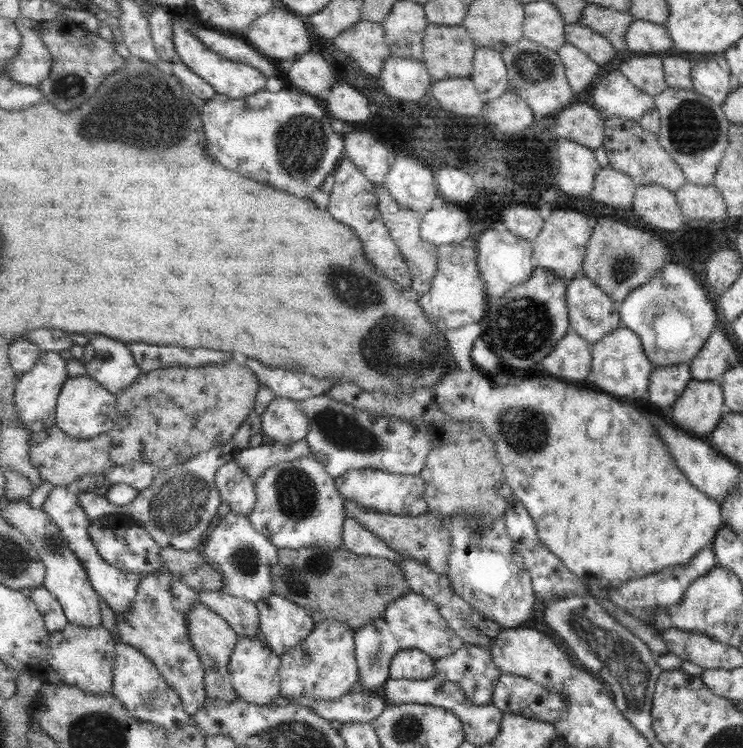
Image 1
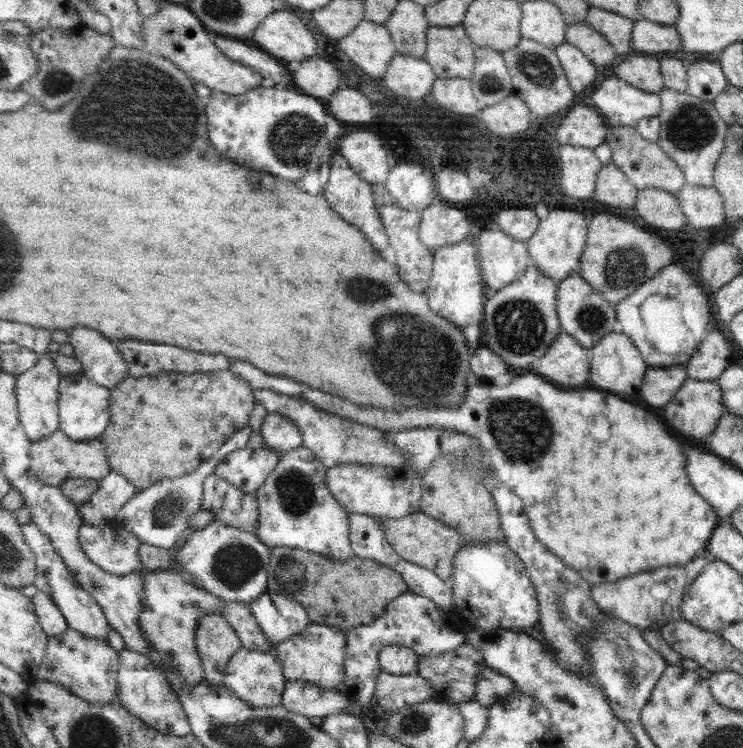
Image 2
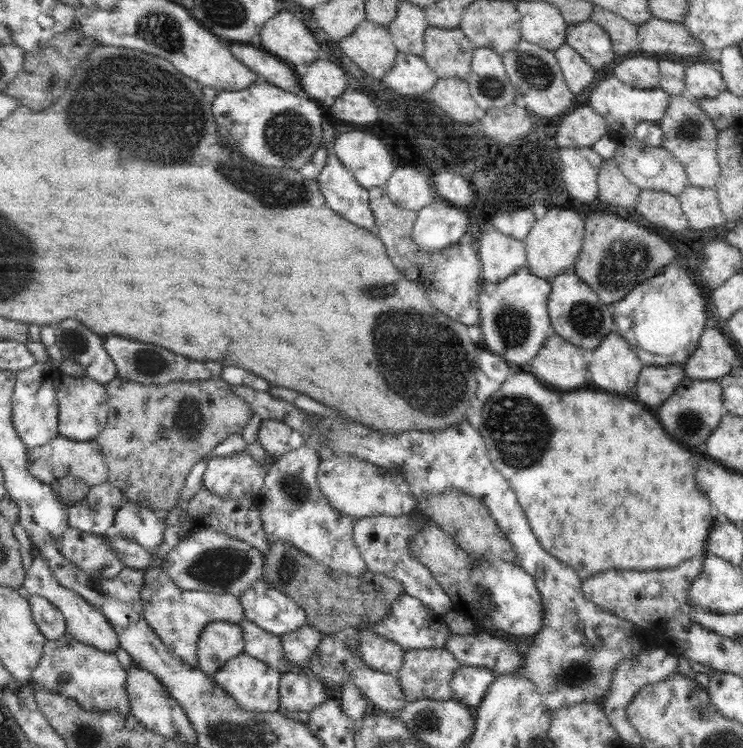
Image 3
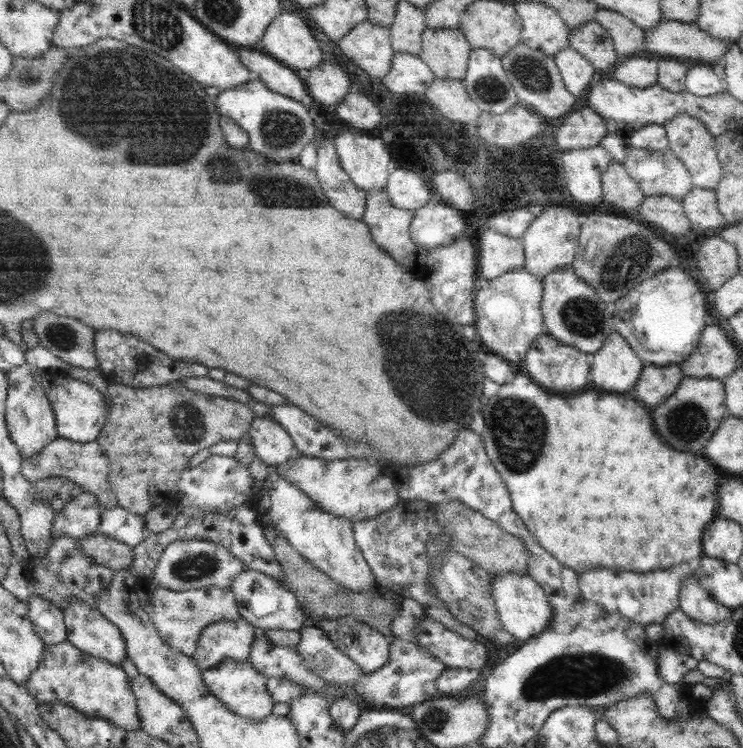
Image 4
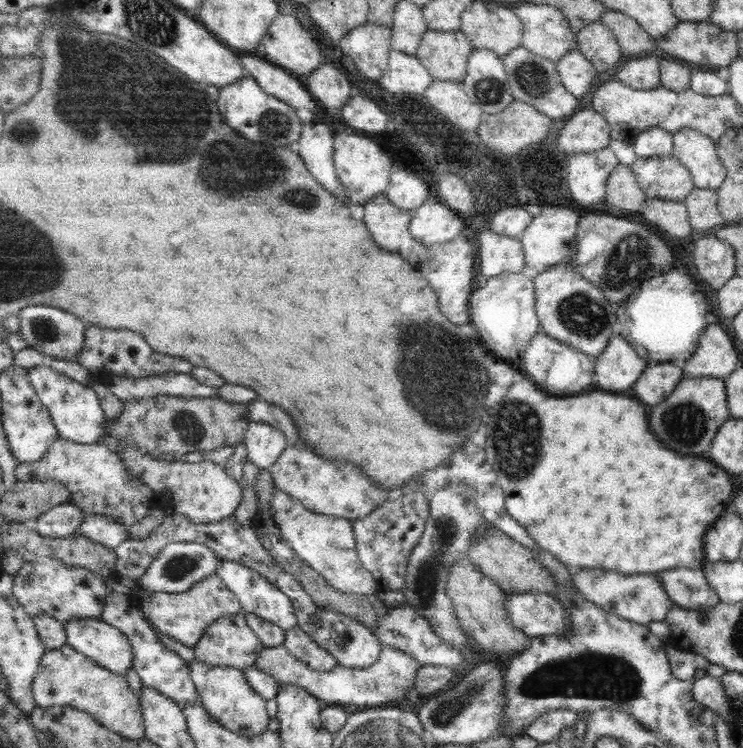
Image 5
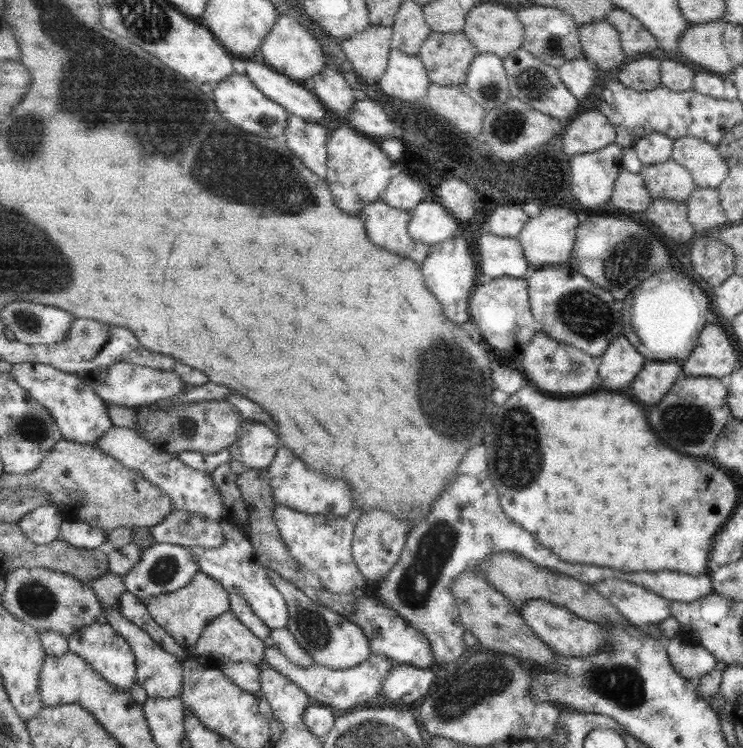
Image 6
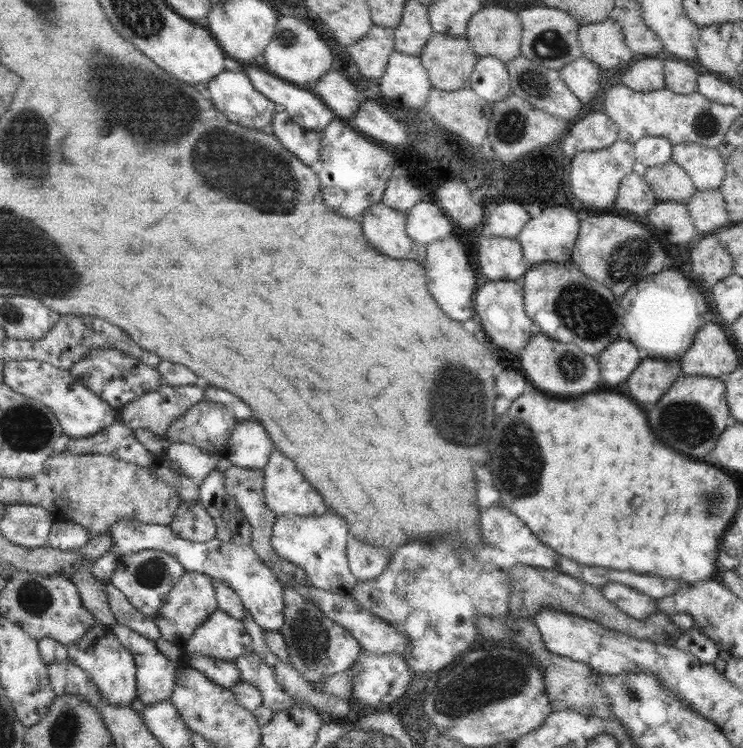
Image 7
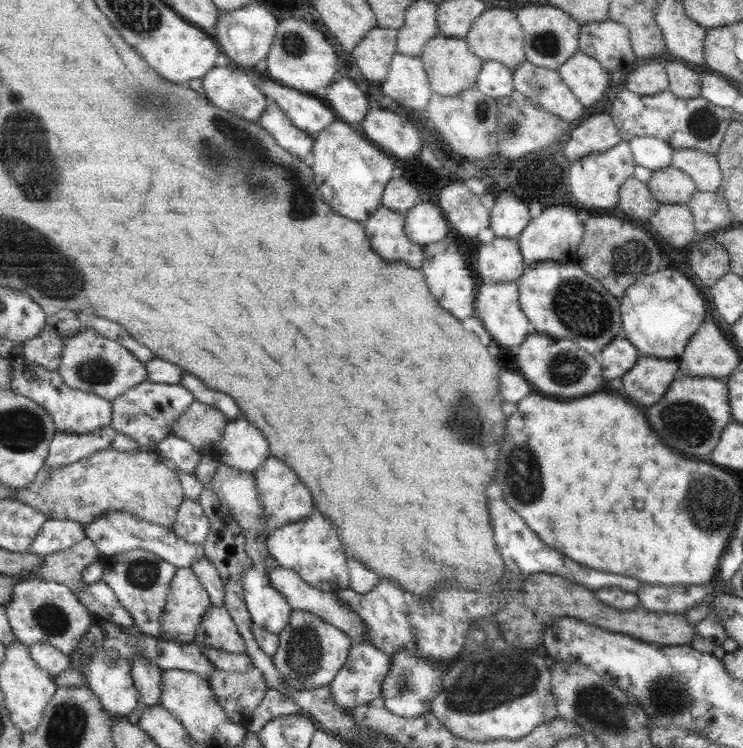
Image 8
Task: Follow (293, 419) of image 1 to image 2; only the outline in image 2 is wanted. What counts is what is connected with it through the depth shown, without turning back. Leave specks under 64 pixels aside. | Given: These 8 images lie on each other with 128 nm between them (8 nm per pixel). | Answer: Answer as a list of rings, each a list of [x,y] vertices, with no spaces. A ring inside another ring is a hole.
[[[278,412],[268,413],[260,433],[263,444],[267,448],[279,449],[283,452],[303,447],[302,429],[287,415]]]

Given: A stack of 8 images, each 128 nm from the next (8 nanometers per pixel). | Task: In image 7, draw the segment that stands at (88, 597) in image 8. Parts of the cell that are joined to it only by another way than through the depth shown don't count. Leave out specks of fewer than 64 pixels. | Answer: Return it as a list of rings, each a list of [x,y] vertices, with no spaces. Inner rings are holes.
[[[107,583],[107,595],[111,609],[115,613],[115,618],[122,625],[137,631],[139,634],[151,640],[159,640],[163,636],[159,625],[155,623],[153,617],[150,618],[145,613],[139,611],[127,595],[119,590],[113,583]]]

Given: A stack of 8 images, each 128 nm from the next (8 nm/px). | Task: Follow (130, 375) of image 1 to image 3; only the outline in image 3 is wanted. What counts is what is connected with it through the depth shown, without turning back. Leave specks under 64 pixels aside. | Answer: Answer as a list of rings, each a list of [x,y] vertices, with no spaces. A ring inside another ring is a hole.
[[[65,320],[63,324],[55,324],[52,328],[56,335],[55,345],[63,349],[63,358],[71,358],[83,364],[89,378],[104,385],[118,378],[118,368],[113,357],[111,357],[111,353],[107,351],[105,337],[89,330],[79,320]]]

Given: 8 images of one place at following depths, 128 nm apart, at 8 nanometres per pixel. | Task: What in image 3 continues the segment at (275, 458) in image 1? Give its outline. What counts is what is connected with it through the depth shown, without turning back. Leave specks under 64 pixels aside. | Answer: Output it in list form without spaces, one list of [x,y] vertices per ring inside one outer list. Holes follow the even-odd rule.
[[[245,451],[229,456],[213,457],[209,459],[207,473],[203,476],[203,487],[209,487],[209,491],[228,499],[243,498],[243,496],[256,499],[265,484],[267,474],[267,466],[257,462]]]

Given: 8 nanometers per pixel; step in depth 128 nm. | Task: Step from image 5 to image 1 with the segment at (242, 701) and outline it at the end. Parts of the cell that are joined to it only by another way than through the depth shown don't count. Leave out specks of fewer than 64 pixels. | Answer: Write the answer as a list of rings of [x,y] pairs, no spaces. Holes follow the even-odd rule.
[[[256,637],[239,638],[238,646],[235,647],[234,654],[231,657],[230,672],[234,688],[241,699],[247,703],[260,706],[275,704],[275,699],[282,693],[281,668],[282,658],[277,656],[261,640],[257,640]]]

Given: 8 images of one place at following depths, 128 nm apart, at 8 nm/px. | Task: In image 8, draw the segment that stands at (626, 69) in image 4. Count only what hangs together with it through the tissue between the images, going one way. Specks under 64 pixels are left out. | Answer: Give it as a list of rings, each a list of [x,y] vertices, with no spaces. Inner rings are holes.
[[[655,60],[636,66],[627,75],[624,88],[639,95],[655,95],[661,90],[667,90],[667,80],[661,64]]]

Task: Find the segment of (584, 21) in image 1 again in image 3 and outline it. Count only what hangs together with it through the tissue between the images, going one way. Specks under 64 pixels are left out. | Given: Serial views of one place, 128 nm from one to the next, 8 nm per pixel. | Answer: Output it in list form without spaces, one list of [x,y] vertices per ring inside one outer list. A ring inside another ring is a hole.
[[[595,5],[592,21],[602,25],[610,33],[616,55],[621,56],[637,50],[637,44],[642,38],[638,36],[636,24],[631,23],[631,21],[627,22],[622,16],[597,5]]]

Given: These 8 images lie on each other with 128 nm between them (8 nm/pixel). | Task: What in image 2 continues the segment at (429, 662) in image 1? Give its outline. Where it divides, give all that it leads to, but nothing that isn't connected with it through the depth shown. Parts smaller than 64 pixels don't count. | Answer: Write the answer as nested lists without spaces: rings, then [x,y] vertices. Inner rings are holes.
[[[405,645],[387,646],[379,654],[385,672],[393,675],[412,675],[419,669],[420,654]]]

